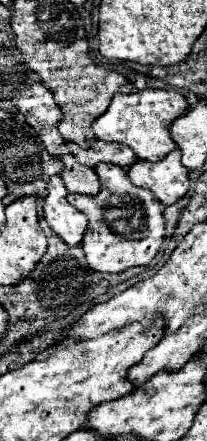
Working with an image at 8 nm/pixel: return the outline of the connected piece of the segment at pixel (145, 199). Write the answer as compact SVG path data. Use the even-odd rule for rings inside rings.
M98 163L96 175L100 177L100 191L96 195L68 195L68 201L88 217L88 229L82 239L88 265L100 273L120 273L128 267L148 265L166 237L158 199L150 191L134 187L126 171L118 165Z

